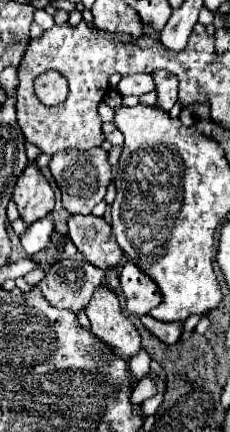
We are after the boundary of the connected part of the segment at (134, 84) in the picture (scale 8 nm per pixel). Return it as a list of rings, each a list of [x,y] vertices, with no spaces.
[[[133,74],[133,76],[127,76],[127,78],[121,78],[121,82],[117,84],[119,92],[123,96],[141,96],[145,92],[151,92],[155,90],[155,82],[153,82],[153,74]]]

